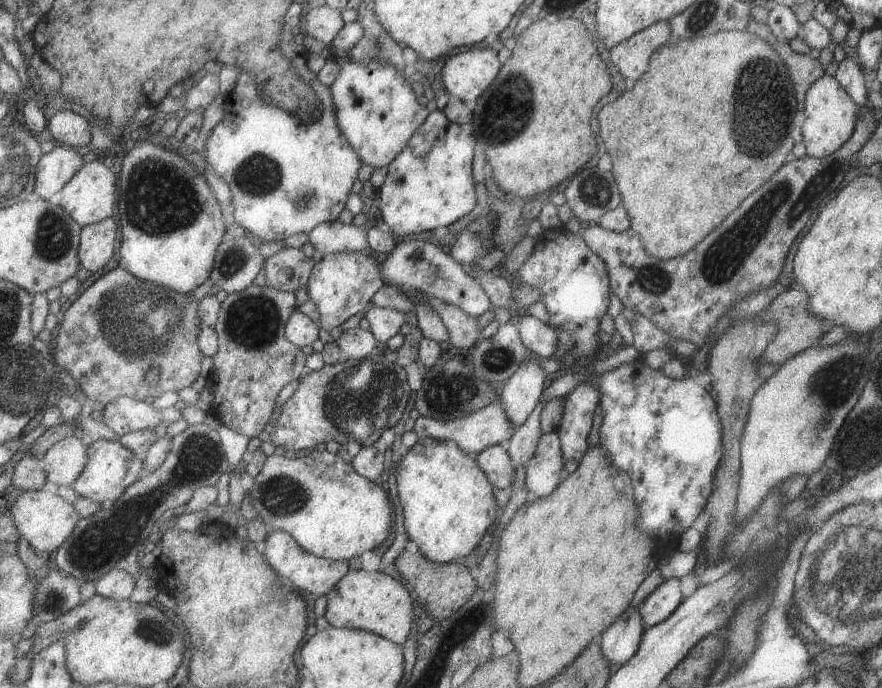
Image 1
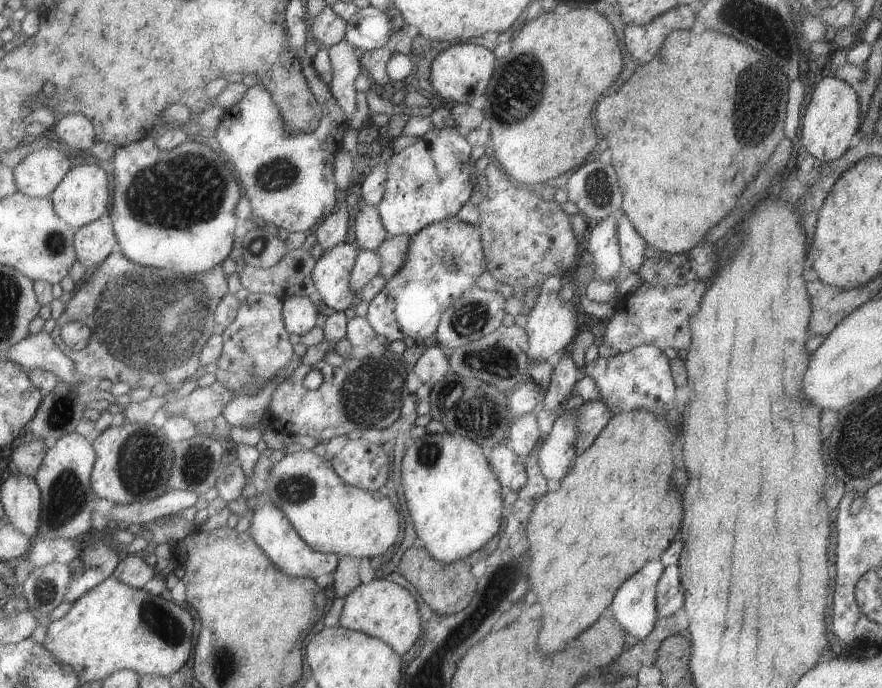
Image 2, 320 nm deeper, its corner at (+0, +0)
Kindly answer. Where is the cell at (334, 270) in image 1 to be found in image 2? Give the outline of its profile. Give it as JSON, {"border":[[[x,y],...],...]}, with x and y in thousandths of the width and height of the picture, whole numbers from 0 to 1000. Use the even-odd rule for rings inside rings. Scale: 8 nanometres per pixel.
{"border":[[[387,353],[370,362],[356,392],[359,426],[380,452],[390,452],[402,439],[399,395],[407,363],[404,355]]]}

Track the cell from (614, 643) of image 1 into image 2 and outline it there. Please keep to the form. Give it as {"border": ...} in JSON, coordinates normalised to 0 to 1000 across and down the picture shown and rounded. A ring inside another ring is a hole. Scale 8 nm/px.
{"border":[[[747,814],[735,815],[720,834],[711,840],[703,855],[698,858],[690,881],[689,891],[700,903],[700,907],[711,920],[719,924],[721,930],[729,930],[745,901],[744,891],[744,849],[753,824]]]}

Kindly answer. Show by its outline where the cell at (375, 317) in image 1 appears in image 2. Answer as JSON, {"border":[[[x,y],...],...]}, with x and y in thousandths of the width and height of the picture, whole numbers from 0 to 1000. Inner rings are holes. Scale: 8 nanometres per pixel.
{"border":[[[520,313],[484,327],[476,339],[467,342],[457,390],[440,407],[439,416],[418,440],[415,461],[429,485],[437,488],[442,499],[459,494],[464,488],[472,499],[481,499],[494,488],[505,452],[539,416],[543,401],[552,394],[552,384],[546,334],[541,327],[527,323]]]}

